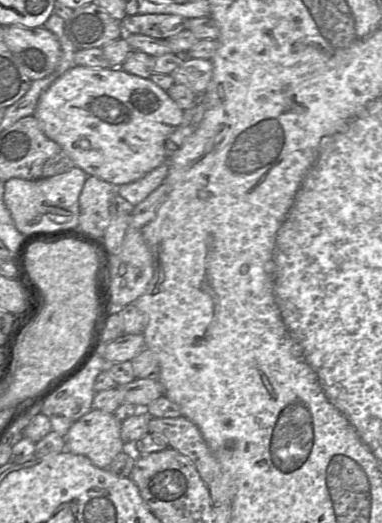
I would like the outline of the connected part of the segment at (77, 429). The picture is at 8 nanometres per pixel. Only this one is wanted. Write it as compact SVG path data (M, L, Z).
M92 409L70 427L64 437L66 450L73 454L87 457L99 468L108 468L119 453L125 449L130 449L122 440L121 423L122 422L119 422L113 413Z

